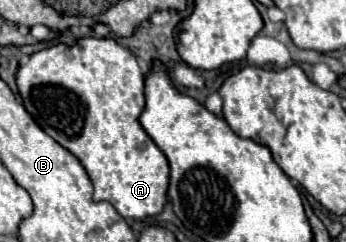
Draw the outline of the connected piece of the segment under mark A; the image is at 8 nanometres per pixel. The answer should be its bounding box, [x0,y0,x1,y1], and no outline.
[16,38,168,220]

